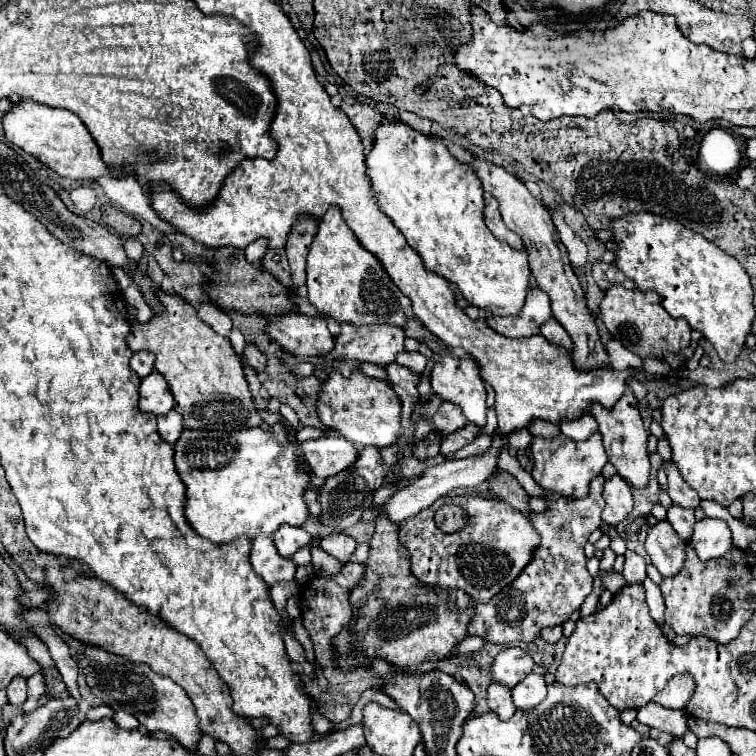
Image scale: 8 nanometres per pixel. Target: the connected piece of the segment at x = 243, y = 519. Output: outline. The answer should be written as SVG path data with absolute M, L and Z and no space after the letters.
M275 424L269 430L237 430L233 434L211 432L207 436L203 430L183 430L179 440L175 442L175 468L185 484L185 518L189 526L203 538L215 544L227 544L237 540L239 536L255 538L257 534L273 534L281 524L301 526L309 512L303 500L303 492L307 490L309 476L299 470L299 462L295 458L295 450L299 444L291 444L287 440L287 432L281 424Z

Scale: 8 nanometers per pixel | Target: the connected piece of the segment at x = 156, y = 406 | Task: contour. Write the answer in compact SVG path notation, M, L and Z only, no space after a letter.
M155 370L141 380L139 388L139 410L149 414L167 414L173 408L173 394L165 378Z

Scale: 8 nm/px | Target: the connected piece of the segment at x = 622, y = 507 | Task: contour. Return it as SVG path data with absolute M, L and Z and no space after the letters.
M619 474L611 476L605 486L603 486L603 498L605 498L605 508L603 508L603 522L609 526L617 526L623 522L631 510L633 510L633 496L631 496L631 486L619 478Z

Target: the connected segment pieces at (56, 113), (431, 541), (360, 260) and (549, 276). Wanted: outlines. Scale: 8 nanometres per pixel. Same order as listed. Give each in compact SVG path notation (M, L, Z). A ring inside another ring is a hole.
M19 100L5 114L3 128L9 142L13 142L23 152L31 154L35 160L51 168L57 176L71 180L93 180L105 174L115 174L115 176L119 174L117 168L107 168L107 164L101 160L99 146L95 144L93 136L79 120L79 116L69 110Z
M445 496L439 498L431 508L421 510L417 516L423 518L419 518L419 522L415 524L413 540L411 518L399 524L399 542L403 542L409 552L413 574L417 576L417 580L429 586L441 586L451 590L461 588L471 596L475 604L489 602L499 590L511 584L531 562L533 552L541 542L541 536L537 534L529 518L497 498ZM443 504L463 504L463 508L469 512L469 522L463 530L445 534L435 526L433 518L429 516L435 516L435 510Z
M331 208L319 222L317 236L307 256L307 290L309 302L319 310L319 314L337 322L353 326L407 326L407 308L411 306L411 300L399 292L391 278L387 278L379 260L359 246L359 240L351 234L351 230L347 230L347 224L343 224L339 208Z
M473 158L471 166L477 172L479 180L483 182L483 188L489 190L497 198L499 208L501 208L501 216L503 216L503 222L507 224L507 228L521 236L523 246L529 254L531 274L535 272L537 286L543 292L547 292L549 298L551 298L553 316L557 318L557 322L563 328L567 328L567 332L573 340L573 362L575 362L575 366L595 368L595 366L609 364L605 348L599 340L595 320L593 320L593 316L587 308L585 292L579 284L579 278L573 272L573 266L569 264L567 248L561 244L555 226L551 226L551 216L547 214L547 208L527 190L527 186L517 176L511 176L505 168L495 166L493 162L487 162L487 160L479 160L479 158Z

